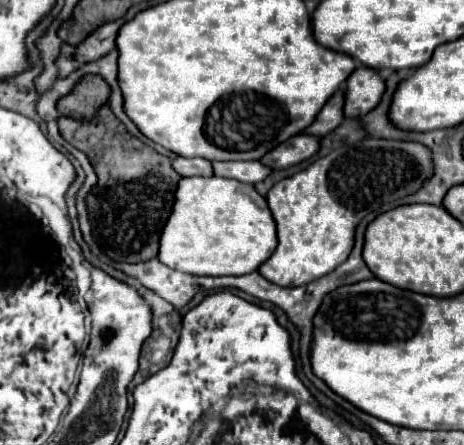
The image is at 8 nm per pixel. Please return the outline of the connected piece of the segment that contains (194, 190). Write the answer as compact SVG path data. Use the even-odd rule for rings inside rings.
M182 178L176 190L176 208L164 226L164 236L160 238L158 260L170 268L184 270L198 276L242 276L258 270L276 250L276 224L266 198L256 192L254 186L230 180L230 178Z

